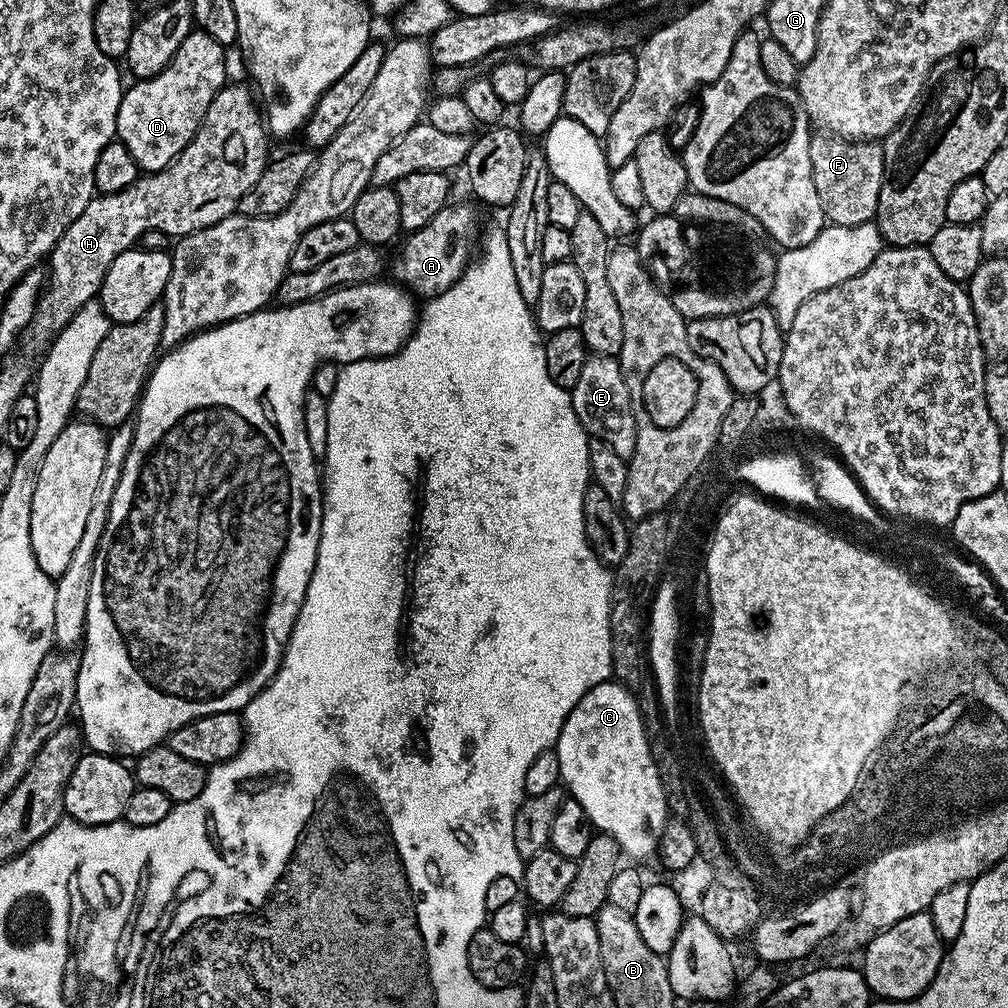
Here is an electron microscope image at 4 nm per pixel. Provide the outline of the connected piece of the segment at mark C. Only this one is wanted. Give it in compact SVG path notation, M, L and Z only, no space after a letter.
M605 682L603 684L591 685L586 695L572 707L570 714L565 716L562 730L558 733L554 741L554 751L558 758L558 766L560 767L560 779L563 787L566 789L567 795L571 799L577 800L582 806L582 810L586 810L593 829L597 833L612 836L625 857L633 856L636 860L644 860L647 856L655 857L657 855L660 847L660 834L664 831L664 825L670 819L670 809L668 807L668 795L664 793L664 787L662 786L660 775L656 769L656 763L652 757L652 748L648 745L648 735L644 729L644 720L640 717L640 706L637 697L633 693L631 696L624 688L627 687L620 682Z

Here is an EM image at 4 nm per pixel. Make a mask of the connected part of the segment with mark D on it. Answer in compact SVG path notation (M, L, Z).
M193 30L178 46L174 58L170 58L168 65L149 80L136 80L133 88L129 87L120 98L118 118L116 119L116 136L134 154L134 162L140 167L141 173L162 170L194 138L210 102L225 87L224 80L224 52L225 45L220 44L210 34Z

